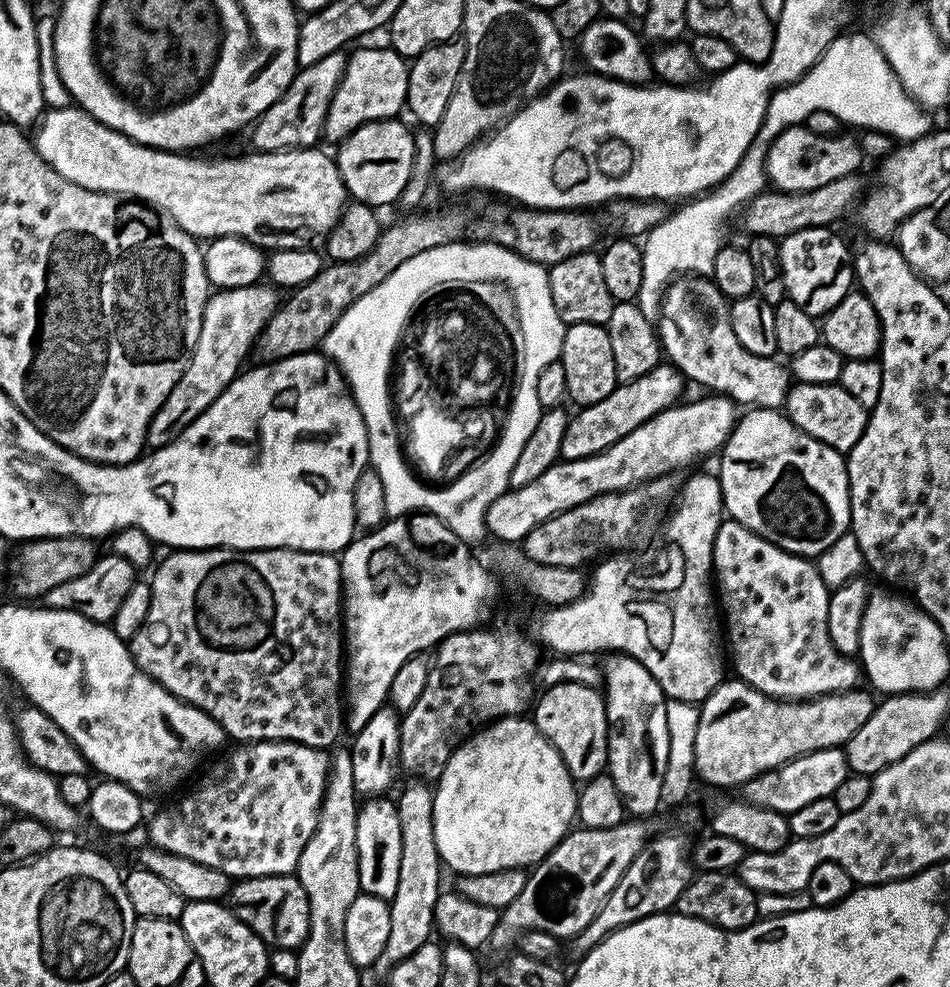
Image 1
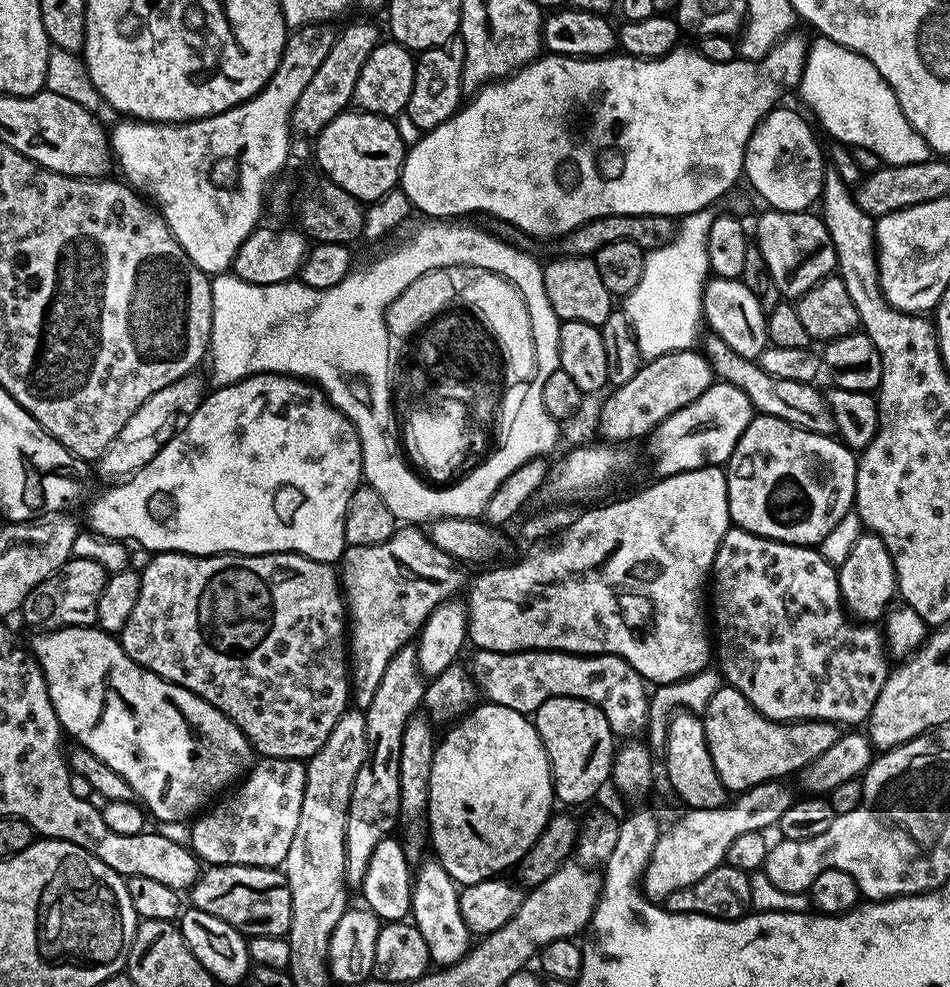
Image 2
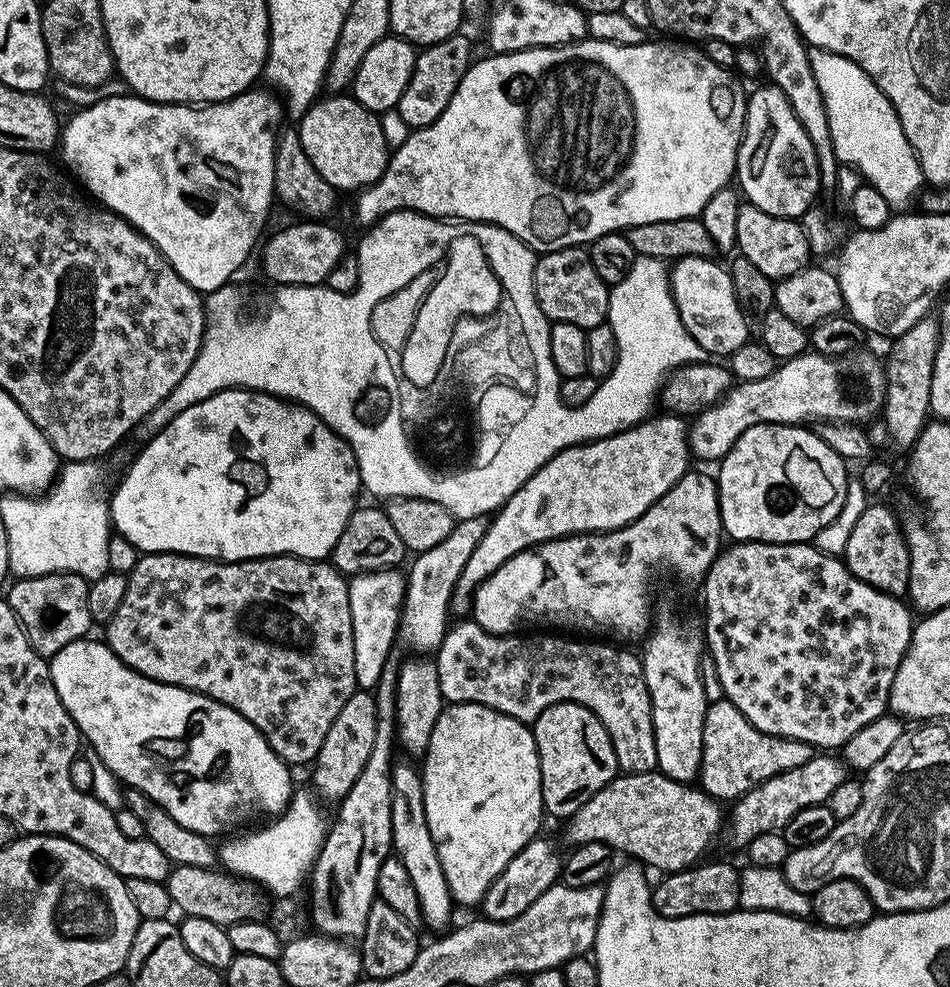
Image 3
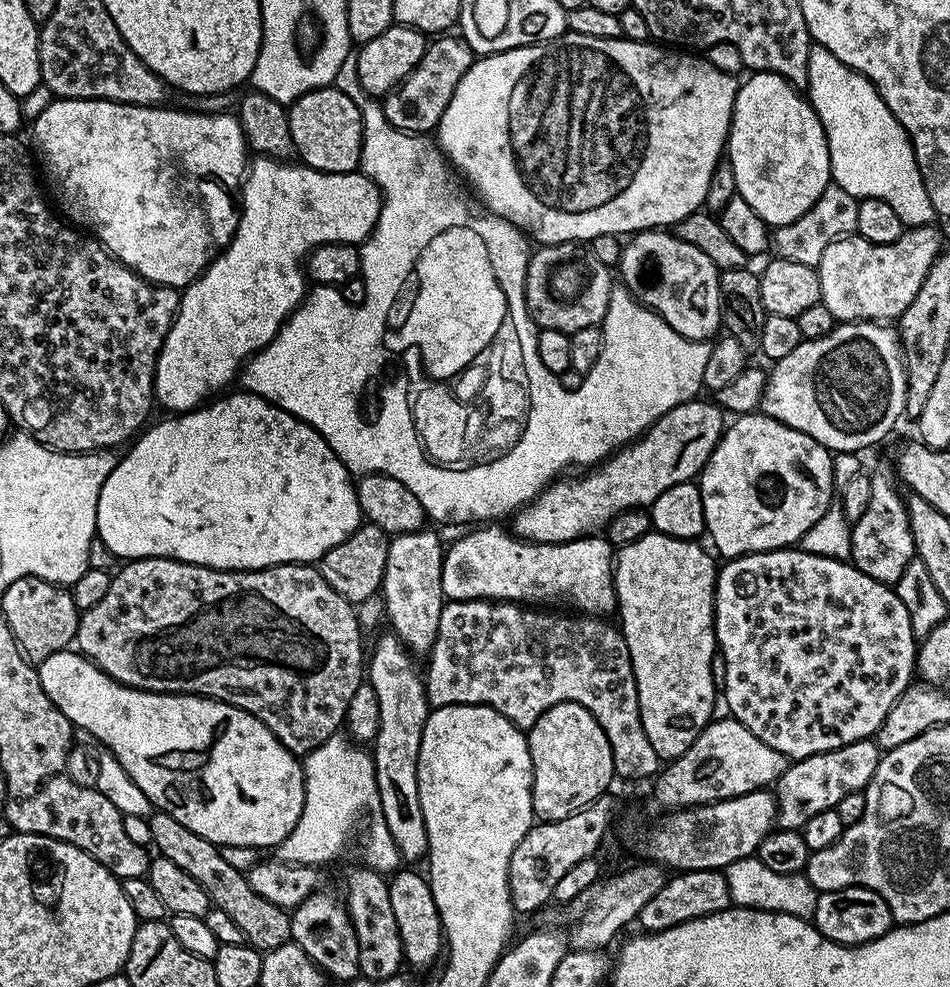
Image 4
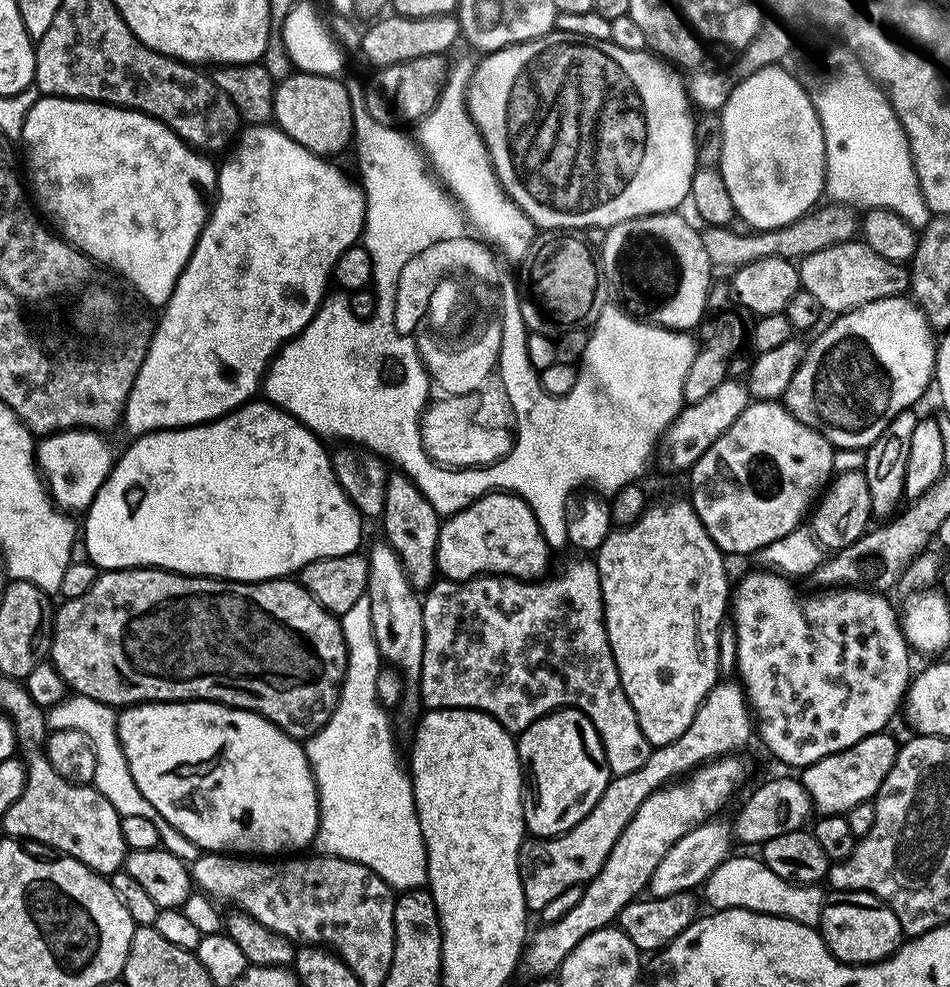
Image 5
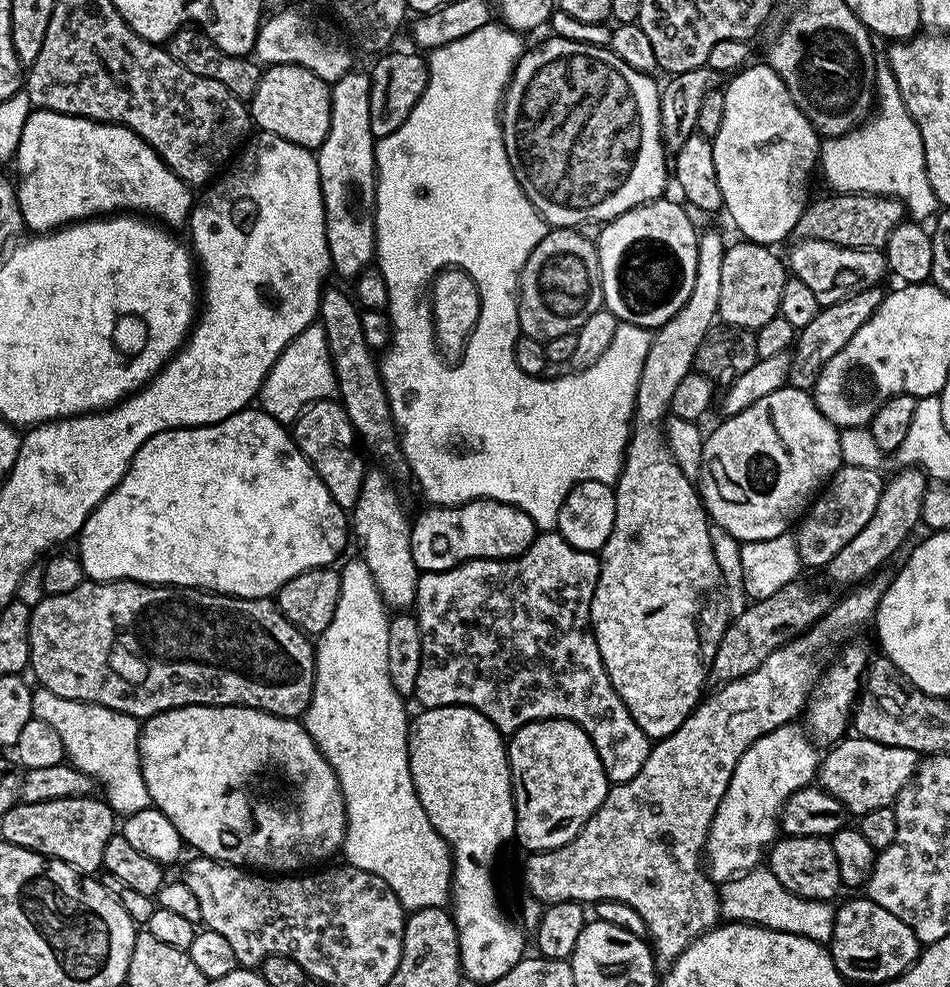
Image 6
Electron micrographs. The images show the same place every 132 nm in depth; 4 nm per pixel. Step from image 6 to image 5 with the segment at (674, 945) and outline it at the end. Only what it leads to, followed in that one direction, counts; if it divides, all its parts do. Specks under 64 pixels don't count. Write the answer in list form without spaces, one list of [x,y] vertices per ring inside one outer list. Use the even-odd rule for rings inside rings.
[[[724,690],[717,691],[702,718],[698,718],[698,726],[694,726],[694,730],[684,742],[668,752],[657,752],[646,770],[638,770],[638,774],[629,776],[616,776],[604,797],[577,824],[570,826],[570,830],[551,834],[529,834],[522,842],[520,851],[522,890],[526,894],[529,909],[547,910],[550,902],[554,902],[554,898],[558,898],[562,890],[566,890],[571,884],[579,884],[596,876],[610,858],[614,842],[618,842],[626,826],[630,826],[634,814],[638,814],[638,806],[642,806],[648,792],[689,765],[739,745],[745,739],[743,736],[746,736],[746,719],[741,701]]]

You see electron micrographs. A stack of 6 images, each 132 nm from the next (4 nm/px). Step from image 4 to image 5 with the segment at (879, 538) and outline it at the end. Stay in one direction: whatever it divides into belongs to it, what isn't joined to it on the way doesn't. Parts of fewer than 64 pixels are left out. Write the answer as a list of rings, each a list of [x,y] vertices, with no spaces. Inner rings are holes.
[[[909,414],[898,418],[890,430],[866,454],[864,470],[862,473],[862,487],[866,490],[866,522],[867,531],[885,529],[900,521],[907,510],[908,483],[906,470],[910,470],[910,438],[914,435],[914,422],[916,416]]]

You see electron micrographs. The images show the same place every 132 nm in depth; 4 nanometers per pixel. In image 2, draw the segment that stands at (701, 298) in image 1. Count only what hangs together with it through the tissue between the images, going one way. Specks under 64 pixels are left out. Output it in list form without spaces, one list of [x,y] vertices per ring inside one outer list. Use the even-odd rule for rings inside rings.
[[[708,334],[703,337],[703,340],[702,351],[708,357],[709,363],[712,364],[713,373],[723,383],[741,388],[746,394],[746,398],[750,398],[753,409],[759,415],[782,418],[782,422],[790,422],[802,430],[823,436],[832,436],[836,432],[832,409],[825,400],[825,393],[821,390],[819,392],[815,383],[790,382],[790,378],[779,380],[766,374],[757,361],[747,360],[734,354],[734,350],[730,350],[730,346],[726,346],[726,342],[722,342],[722,338]]]

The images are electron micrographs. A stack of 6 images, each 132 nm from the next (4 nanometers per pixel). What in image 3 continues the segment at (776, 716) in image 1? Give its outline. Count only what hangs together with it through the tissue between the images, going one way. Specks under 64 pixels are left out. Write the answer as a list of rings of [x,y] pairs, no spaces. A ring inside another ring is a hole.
[[[713,700],[708,705],[704,733],[702,734],[702,754],[700,755],[698,784],[709,796],[715,796],[721,802],[732,802],[744,796],[754,786],[758,786],[786,770],[806,766],[806,762],[810,762],[813,755],[814,749],[812,745],[791,740],[790,738],[766,734],[762,730],[755,728],[728,700]]]

